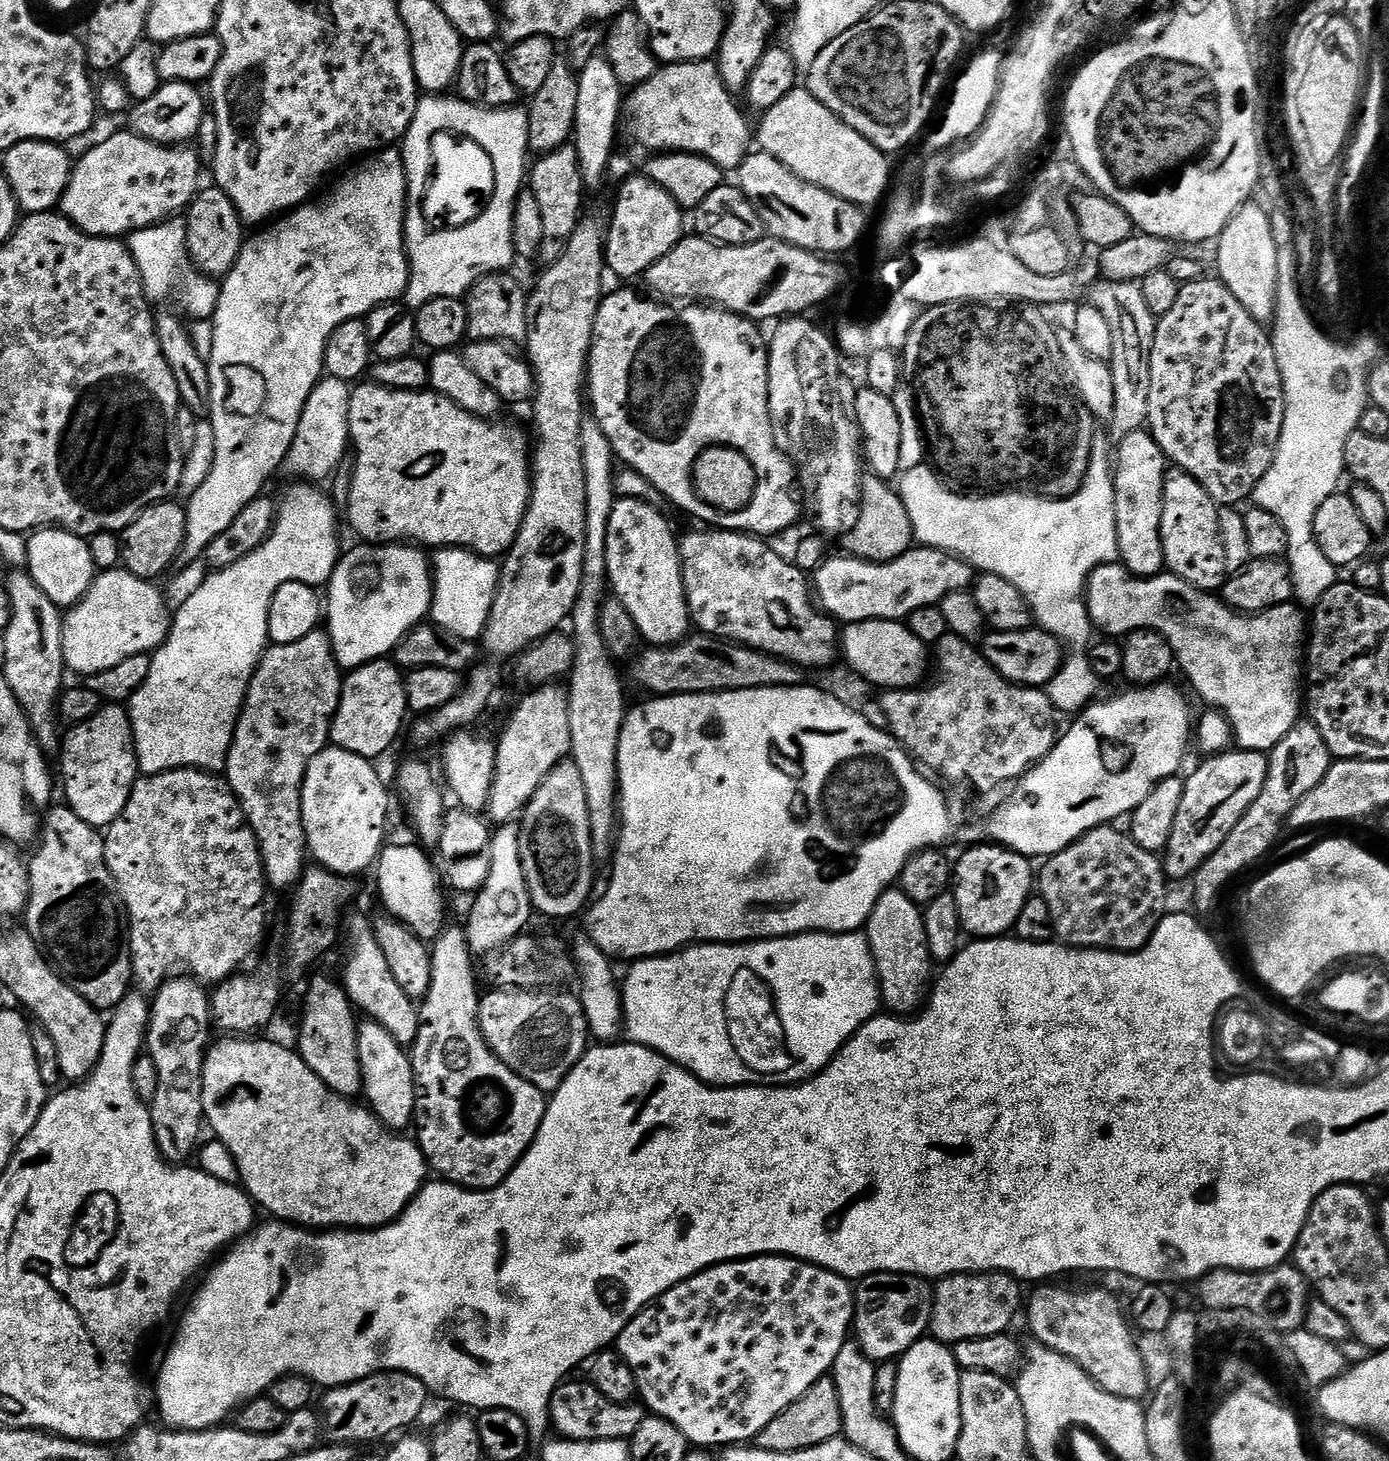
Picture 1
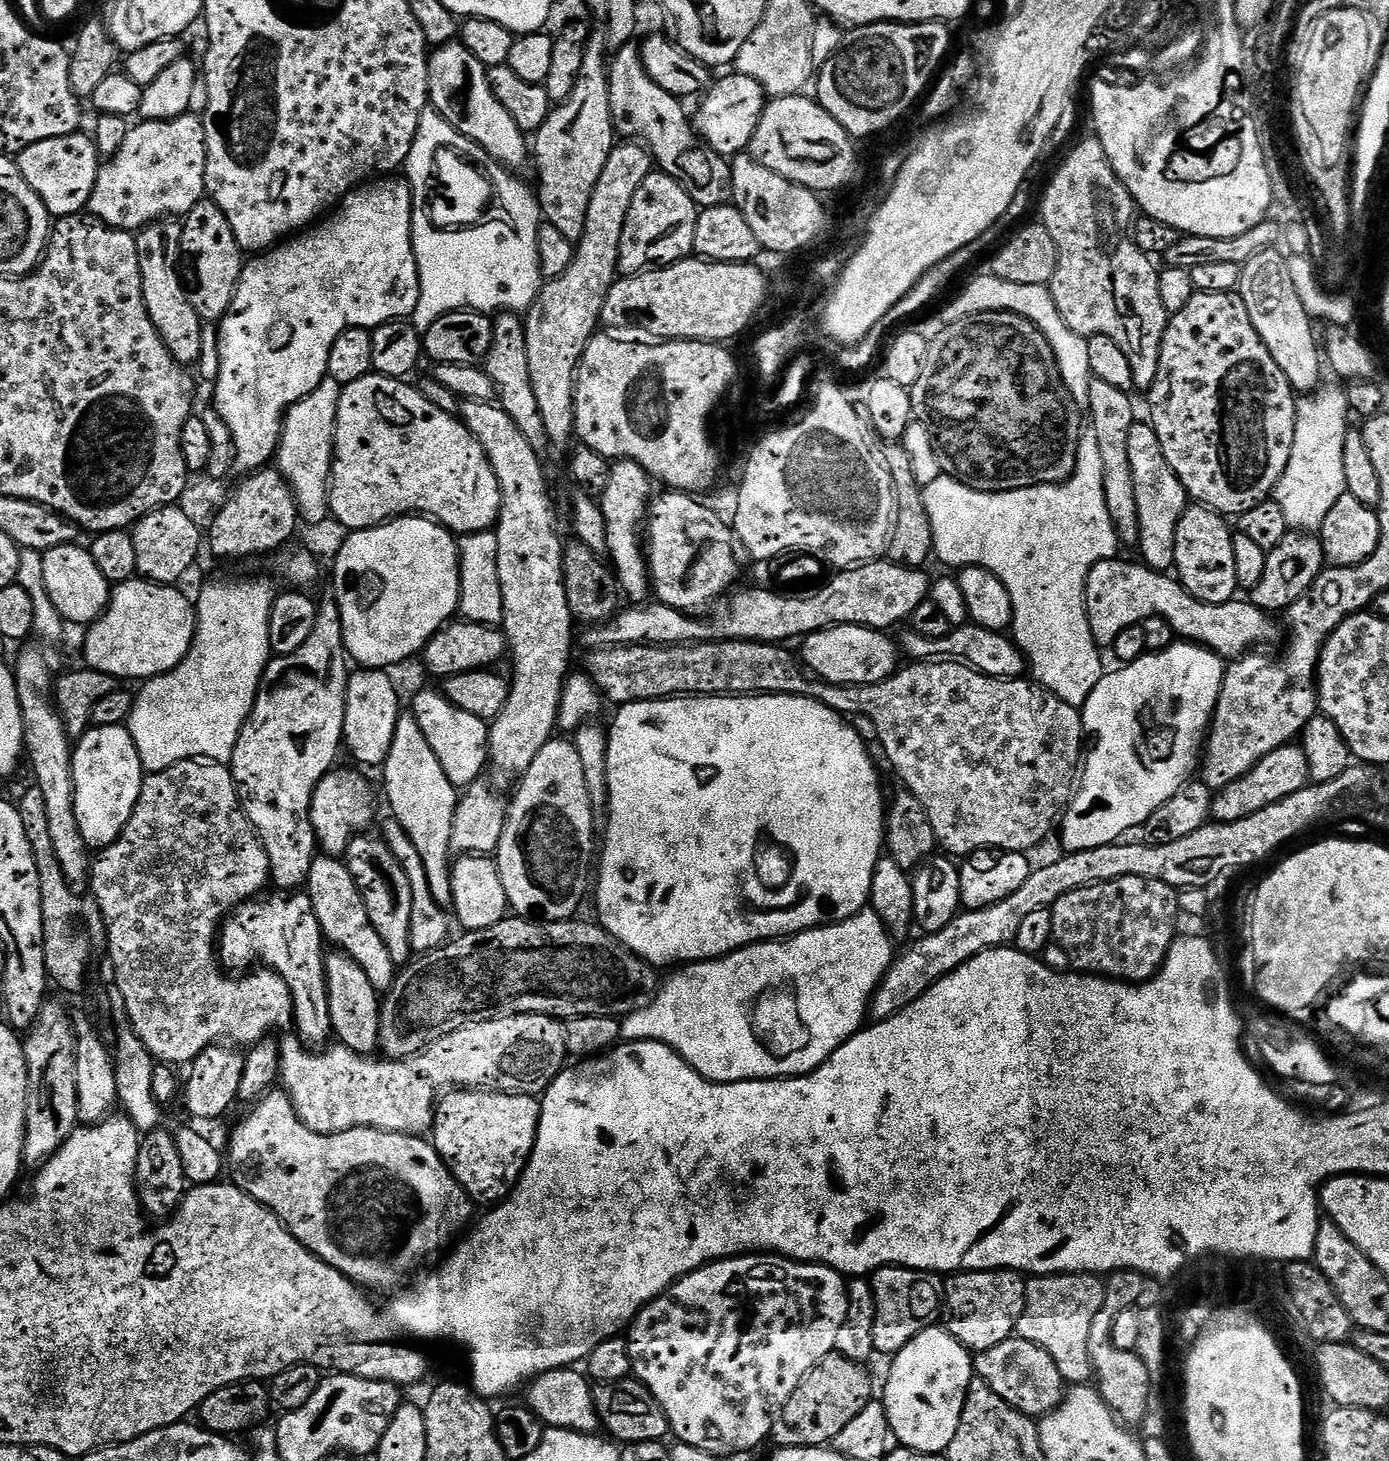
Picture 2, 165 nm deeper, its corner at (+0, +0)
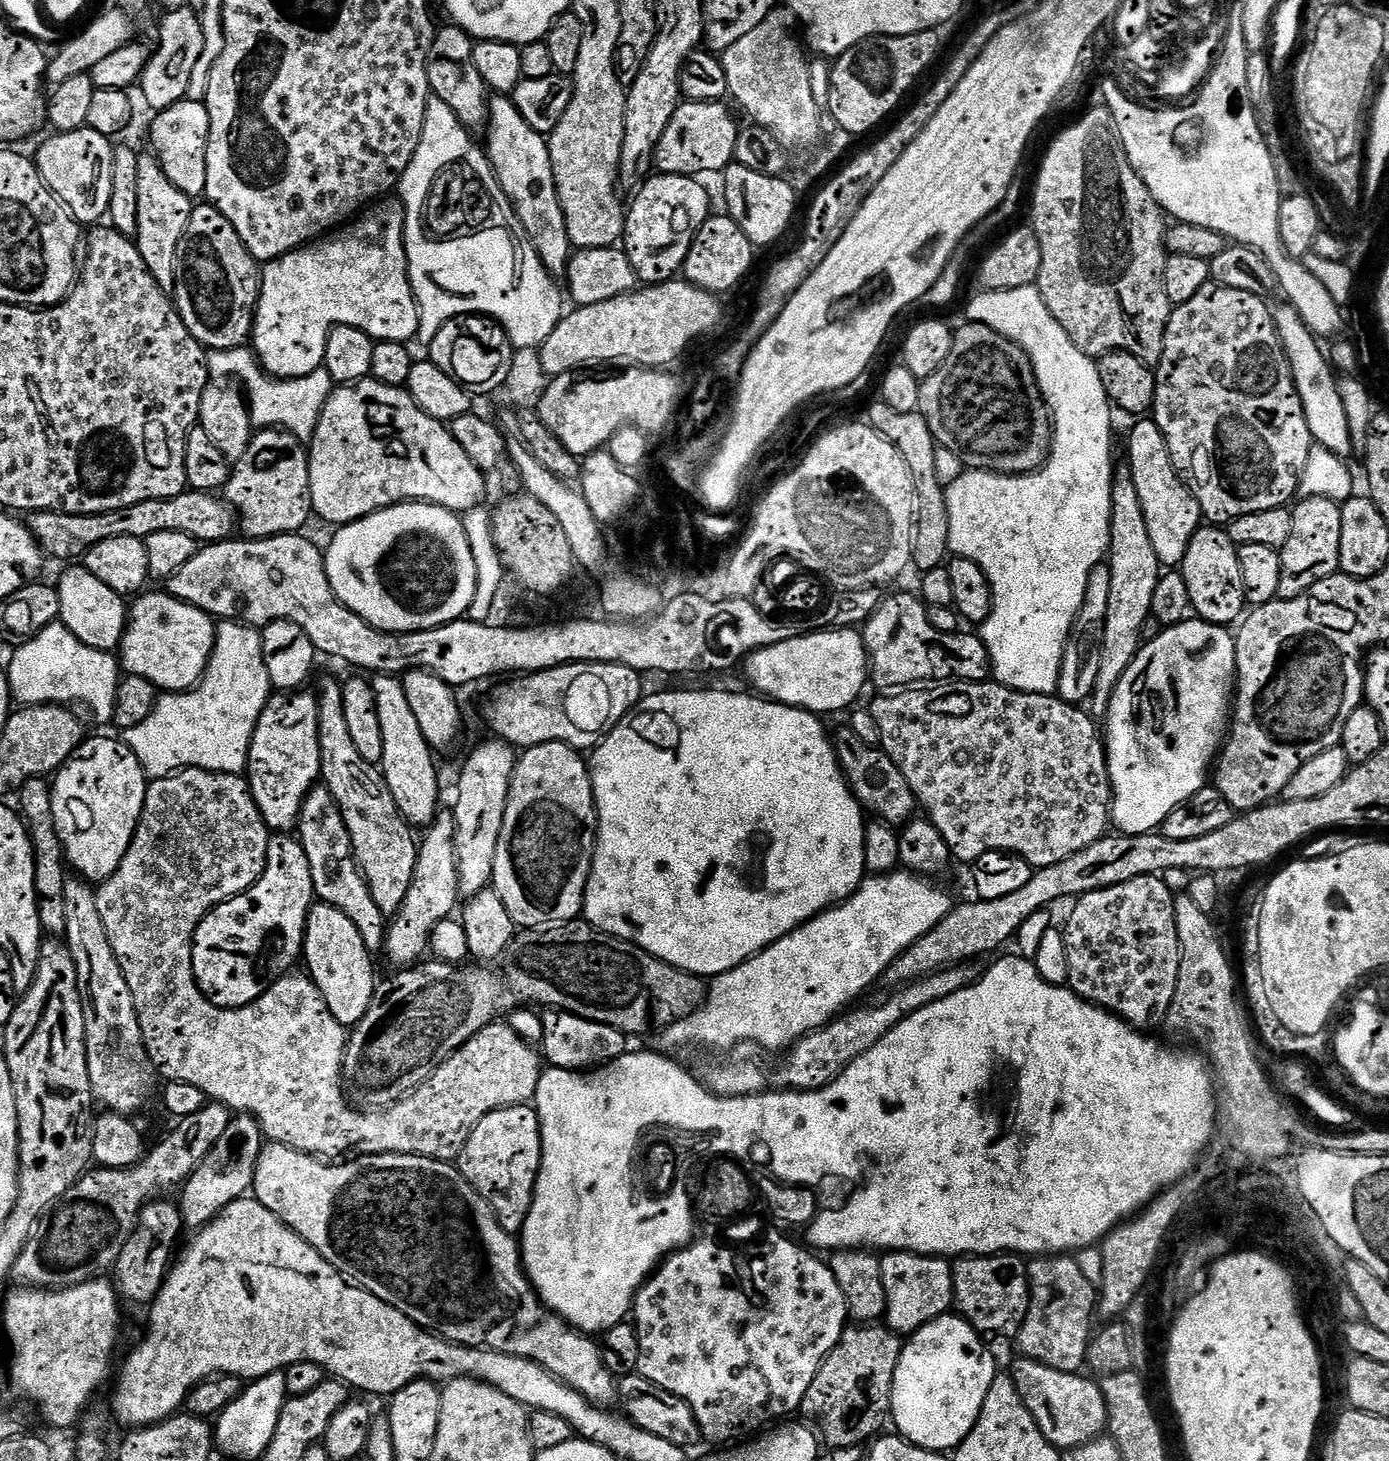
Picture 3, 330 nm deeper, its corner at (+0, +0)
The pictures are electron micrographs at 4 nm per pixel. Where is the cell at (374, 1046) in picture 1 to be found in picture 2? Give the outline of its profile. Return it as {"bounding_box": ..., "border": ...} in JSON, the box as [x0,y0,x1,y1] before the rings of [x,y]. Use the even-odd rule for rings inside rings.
{"bounding_box":[324,951,381,1057],"border":[[[329,951],[324,957],[324,969],[328,979],[330,1020],[335,1039],[358,1055],[371,1057],[380,1046],[381,993],[370,986],[370,978],[366,978],[362,966],[358,966],[358,962],[344,952]]]}

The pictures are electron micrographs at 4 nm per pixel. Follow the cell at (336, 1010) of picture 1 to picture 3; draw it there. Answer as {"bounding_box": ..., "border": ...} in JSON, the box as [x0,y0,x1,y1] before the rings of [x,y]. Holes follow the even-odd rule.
{"bounding_box":[192,832,314,1008],"border":[[[278,832],[268,837],[268,849],[266,850],[266,866],[264,872],[257,878],[254,884],[251,884],[245,892],[239,892],[236,896],[231,896],[229,900],[221,900],[217,908],[207,912],[203,922],[198,926],[196,937],[192,940],[192,969],[194,970],[194,978],[196,985],[204,992],[204,997],[212,1004],[216,1004],[219,1008],[235,1008],[238,1000],[236,1000],[236,976],[272,976],[268,978],[279,978],[287,976],[293,971],[295,964],[301,963],[304,955],[304,931],[308,925],[308,911],[311,910],[314,903],[314,882],[310,874],[310,858],[306,858],[306,850],[302,846],[302,842],[295,835]]]}

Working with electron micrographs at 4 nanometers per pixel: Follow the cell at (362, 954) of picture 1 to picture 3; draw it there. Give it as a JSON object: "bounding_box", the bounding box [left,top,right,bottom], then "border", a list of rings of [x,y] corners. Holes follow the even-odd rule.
{"bounding_box":[298,786,386,953],"border":[[[317,786],[304,799],[300,811],[298,838],[306,850],[306,858],[310,858],[315,899],[321,904],[329,904],[342,910],[342,914],[346,914],[346,918],[350,918],[350,922],[358,926],[358,934],[362,934],[362,942],[366,942],[369,952],[383,953],[386,917],[382,910],[378,910],[374,898],[370,898],[364,873],[357,866],[356,855],[352,852],[350,830],[346,830],[342,810],[338,810],[338,802],[334,802],[334,794],[330,794],[328,788]]]}

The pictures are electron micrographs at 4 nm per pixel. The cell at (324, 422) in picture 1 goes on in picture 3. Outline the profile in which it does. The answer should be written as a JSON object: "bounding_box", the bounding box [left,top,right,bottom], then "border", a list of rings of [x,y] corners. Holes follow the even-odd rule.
{"bounding_box":[207,346,334,442],"border":[[[248,346],[230,350],[212,350],[207,353],[207,357],[209,377],[218,380],[231,378],[246,389],[248,408],[252,411],[252,422],[257,429],[278,428],[281,432],[294,434],[305,442],[311,441],[322,410],[334,391],[327,368],[321,366],[302,378],[278,380],[263,370],[258,371],[255,351]]]}

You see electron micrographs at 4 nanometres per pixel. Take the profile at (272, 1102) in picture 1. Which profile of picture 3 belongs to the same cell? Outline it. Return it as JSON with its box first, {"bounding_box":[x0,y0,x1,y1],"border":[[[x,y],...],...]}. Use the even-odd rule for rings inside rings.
{"bounding_box":[252,1143,618,1406],"border":[[[265,1143],[258,1158],[252,1183],[254,1199],[262,1206],[266,1206],[266,1210],[273,1212],[285,1226],[294,1229],[307,1244],[314,1246],[314,1250],[318,1250],[318,1254],[322,1254],[326,1262],[333,1264],[340,1271],[341,1276],[366,1289],[370,1294],[382,1298],[382,1302],[394,1306],[394,1310],[402,1310],[402,1314],[406,1314],[406,1318],[413,1320],[420,1328],[425,1328],[435,1336],[441,1336],[451,1344],[461,1344],[467,1348],[492,1348],[502,1354],[514,1354],[518,1358],[532,1360],[550,1374],[554,1374],[562,1383],[578,1390],[578,1394],[586,1397],[591,1404],[612,1406],[617,1403],[618,1380],[610,1370],[606,1370],[606,1362],[602,1362],[599,1343],[591,1335],[578,1332],[572,1325],[565,1324],[556,1313],[549,1312],[545,1308],[544,1301],[541,1300],[527,1272],[524,1271],[524,1261],[517,1237],[511,1232],[502,1230],[494,1210],[476,1193],[474,1186],[466,1182],[466,1178],[455,1163],[410,1154],[378,1154],[377,1156],[360,1154],[340,1163],[325,1162],[323,1159],[307,1156],[306,1153],[294,1150],[285,1144]]]}

